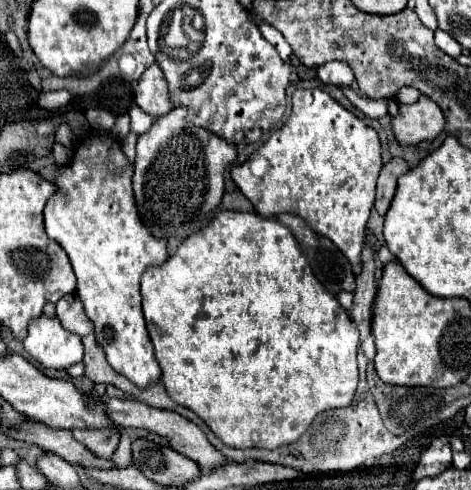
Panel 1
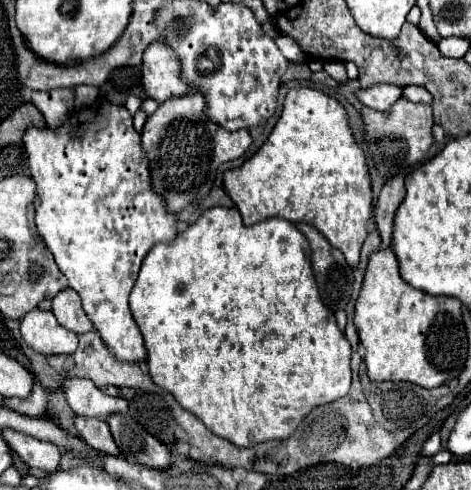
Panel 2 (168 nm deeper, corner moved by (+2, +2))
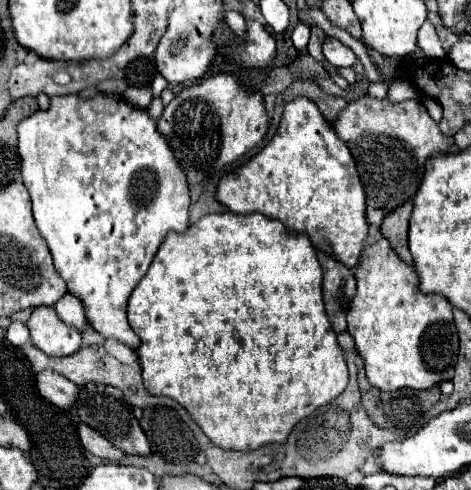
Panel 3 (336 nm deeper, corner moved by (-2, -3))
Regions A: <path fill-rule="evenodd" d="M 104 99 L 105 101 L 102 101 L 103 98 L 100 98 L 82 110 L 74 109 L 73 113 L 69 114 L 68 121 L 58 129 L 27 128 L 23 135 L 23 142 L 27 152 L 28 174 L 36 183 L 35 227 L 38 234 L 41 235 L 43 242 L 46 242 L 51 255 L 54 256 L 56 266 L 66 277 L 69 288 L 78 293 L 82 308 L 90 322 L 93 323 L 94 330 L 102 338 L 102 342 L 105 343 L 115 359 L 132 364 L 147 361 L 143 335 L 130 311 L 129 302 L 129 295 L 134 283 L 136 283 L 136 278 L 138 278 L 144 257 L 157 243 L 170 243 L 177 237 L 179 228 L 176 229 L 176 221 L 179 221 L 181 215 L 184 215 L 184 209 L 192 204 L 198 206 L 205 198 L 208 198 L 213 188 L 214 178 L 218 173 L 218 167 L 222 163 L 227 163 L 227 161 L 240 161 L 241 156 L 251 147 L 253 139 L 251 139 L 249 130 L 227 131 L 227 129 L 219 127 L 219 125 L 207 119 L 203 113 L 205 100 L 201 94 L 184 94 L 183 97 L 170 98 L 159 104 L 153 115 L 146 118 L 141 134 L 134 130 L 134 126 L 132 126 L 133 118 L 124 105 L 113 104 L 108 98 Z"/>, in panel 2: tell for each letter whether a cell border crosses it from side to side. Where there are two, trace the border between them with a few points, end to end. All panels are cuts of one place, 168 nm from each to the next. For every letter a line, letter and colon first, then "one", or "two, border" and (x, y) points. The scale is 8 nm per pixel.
A: two, border (141, 134), (141, 149), (147, 160), (151, 190), (163, 199), (165, 206), (178, 218)

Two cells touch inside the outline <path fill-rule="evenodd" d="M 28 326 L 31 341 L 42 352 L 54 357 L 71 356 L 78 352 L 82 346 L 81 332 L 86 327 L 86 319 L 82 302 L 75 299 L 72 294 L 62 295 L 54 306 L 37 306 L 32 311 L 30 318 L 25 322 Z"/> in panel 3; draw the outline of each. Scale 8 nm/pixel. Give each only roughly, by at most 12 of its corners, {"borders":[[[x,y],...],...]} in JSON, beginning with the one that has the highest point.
{"borders":[[[72,294],[62,295],[53,308],[62,322],[86,327],[82,302]],[[37,306],[25,323],[47,355],[71,356],[81,333],[53,306]]]}

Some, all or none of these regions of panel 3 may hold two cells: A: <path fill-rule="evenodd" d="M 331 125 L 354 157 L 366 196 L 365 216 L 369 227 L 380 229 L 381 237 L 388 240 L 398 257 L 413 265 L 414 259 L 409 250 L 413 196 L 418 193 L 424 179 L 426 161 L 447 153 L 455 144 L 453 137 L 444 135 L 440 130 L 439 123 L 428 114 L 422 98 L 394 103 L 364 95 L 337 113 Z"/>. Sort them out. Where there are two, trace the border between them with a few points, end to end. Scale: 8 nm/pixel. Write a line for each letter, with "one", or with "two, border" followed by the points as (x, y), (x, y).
A: two, border (412, 201), (409, 200), (398, 205), (381, 222), (380, 229)

